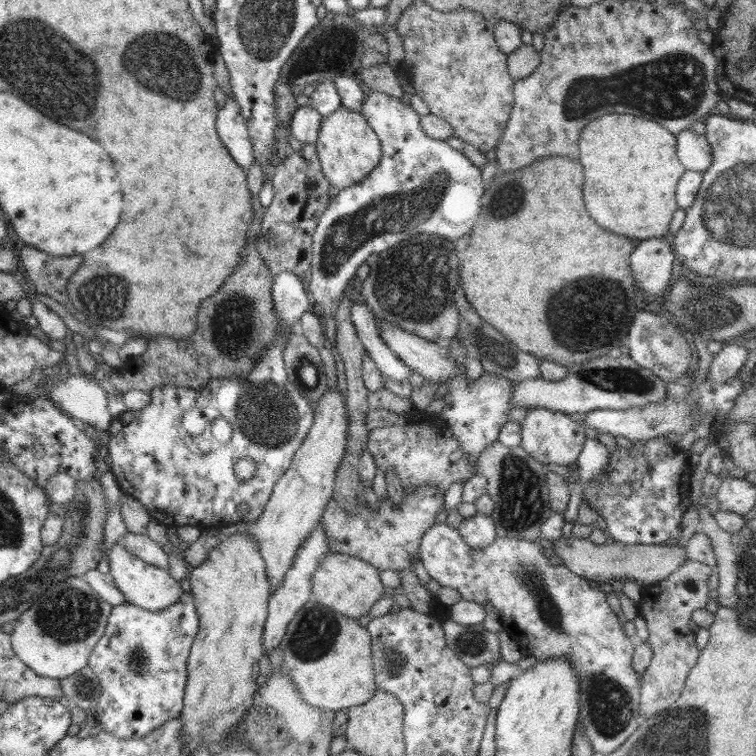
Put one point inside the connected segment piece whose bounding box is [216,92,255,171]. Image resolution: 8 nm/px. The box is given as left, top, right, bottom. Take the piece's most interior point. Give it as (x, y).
(231, 125)

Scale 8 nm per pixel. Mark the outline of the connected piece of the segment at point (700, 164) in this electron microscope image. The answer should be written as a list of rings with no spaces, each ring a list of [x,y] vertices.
[[[686,129],[675,137],[676,154],[685,170],[703,173],[712,164],[712,149],[705,135]]]

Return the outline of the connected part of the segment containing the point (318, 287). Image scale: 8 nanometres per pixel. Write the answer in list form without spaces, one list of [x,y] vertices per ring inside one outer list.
[[[371,90],[364,96],[364,117],[372,130],[378,135],[382,147],[382,156],[376,168],[361,180],[328,203],[324,214],[320,216],[312,242],[313,259],[311,269],[306,276],[306,287],[314,308],[320,317],[334,316],[348,281],[356,274],[356,269],[371,254],[380,254],[388,248],[400,244],[412,235],[438,235],[456,242],[468,234],[478,220],[481,198],[486,189],[482,180],[480,166],[472,164],[461,152],[448,146],[443,140],[430,138],[420,126],[420,117],[410,106],[407,98],[402,100],[388,96],[379,90]]]

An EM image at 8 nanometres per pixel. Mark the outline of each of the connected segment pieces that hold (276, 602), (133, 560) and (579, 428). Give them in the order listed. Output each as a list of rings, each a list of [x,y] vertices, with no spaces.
[[[320,525],[316,526],[316,530],[308,535],[307,541],[304,541],[297,550],[296,558],[292,561],[291,569],[288,569],[288,572],[286,572],[284,582],[280,584],[280,588],[276,588],[269,596],[267,619],[265,620],[263,632],[263,649],[265,650],[265,654],[269,655],[271,651],[279,646],[282,637],[286,634],[290,621],[303,607],[303,604],[313,600],[312,576],[313,572],[316,572],[324,555],[329,552],[326,540],[326,533],[322,532]]]
[[[119,541],[107,552],[105,560],[110,566],[109,574],[116,584],[116,589],[124,594],[128,604],[158,612],[176,604],[183,597],[182,592],[186,587],[181,587],[167,570],[152,566],[134,556],[119,544]]]
[[[542,407],[529,408],[521,424],[521,448],[543,467],[548,464],[574,466],[586,441],[584,424],[570,419],[570,415],[560,411]]]

